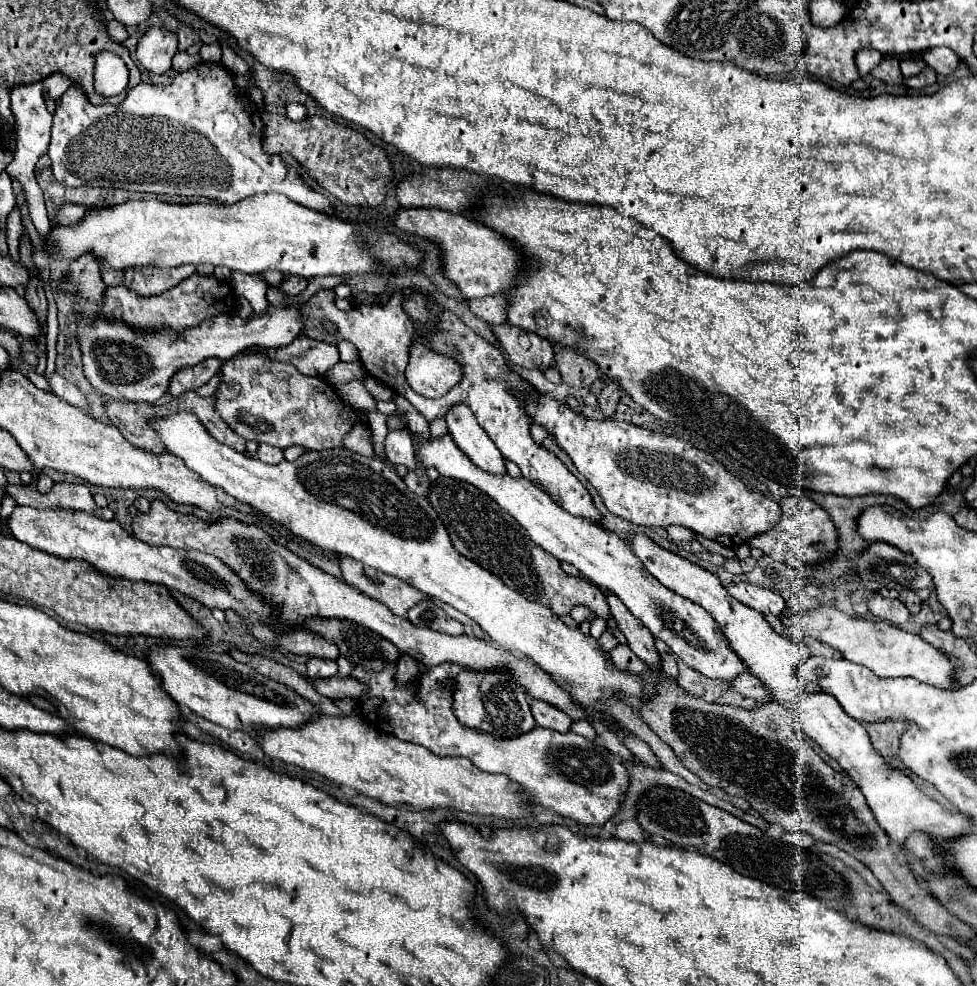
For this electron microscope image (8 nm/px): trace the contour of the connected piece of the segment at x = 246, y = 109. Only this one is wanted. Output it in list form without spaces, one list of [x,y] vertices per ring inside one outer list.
[[[203,62],[187,72],[177,74],[171,86],[141,82],[119,106],[95,106],[87,100],[79,86],[71,86],[61,96],[59,108],[53,112],[51,144],[47,156],[51,158],[51,170],[55,178],[65,186],[99,186],[147,194],[205,196],[221,204],[235,204],[247,196],[277,192],[285,194],[297,204],[303,204],[305,208],[335,216],[337,210],[333,204],[323,194],[301,182],[299,176],[295,176],[295,169],[283,164],[281,156],[269,156],[263,152],[261,134],[261,110],[247,98],[237,96],[231,74],[221,64]]]

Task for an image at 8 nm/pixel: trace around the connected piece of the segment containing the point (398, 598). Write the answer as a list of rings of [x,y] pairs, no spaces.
[[[339,556],[339,568],[347,584],[379,600],[397,616],[405,616],[413,604],[427,598],[423,592],[417,592],[415,588],[411,588],[407,582],[397,580],[395,576],[387,576],[365,564],[359,564],[347,556]]]

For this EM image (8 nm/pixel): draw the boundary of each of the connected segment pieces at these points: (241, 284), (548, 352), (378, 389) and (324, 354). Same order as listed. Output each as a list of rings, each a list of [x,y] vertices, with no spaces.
[[[233,272],[233,282],[229,282],[229,286],[233,288],[235,294],[241,294],[243,298],[247,298],[253,306],[255,312],[261,312],[263,308],[267,308],[267,284],[255,276],[255,274],[243,274],[243,272]]]
[[[507,322],[491,326],[491,332],[513,364],[539,370],[553,366],[553,346],[549,344],[549,340]]]
[[[367,378],[367,390],[375,400],[383,400],[383,402],[391,400],[391,396],[393,396],[391,388],[387,388],[387,384],[383,384],[383,382],[375,380],[375,378]]]
[[[299,336],[283,348],[261,348],[259,352],[271,360],[295,364],[295,368],[307,376],[323,376],[339,362],[339,350],[335,344],[311,340],[309,336]]]

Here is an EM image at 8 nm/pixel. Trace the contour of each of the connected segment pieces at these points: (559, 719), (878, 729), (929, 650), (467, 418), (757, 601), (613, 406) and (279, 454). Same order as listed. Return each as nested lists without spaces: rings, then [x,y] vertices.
[[[531,700],[531,712],[533,712],[537,726],[551,728],[557,732],[567,732],[573,722],[571,716],[567,716],[565,712],[561,712],[559,708],[555,708],[543,700]]]
[[[861,722],[861,724],[863,724],[863,728],[867,730],[875,752],[879,752],[885,760],[897,756],[901,734],[903,734],[905,728],[907,728],[905,722],[881,722],[881,724]]]
[[[819,608],[805,614],[795,614],[789,618],[781,618],[785,626],[785,634],[793,636],[795,640],[817,638],[843,654],[849,662],[867,666],[873,674],[881,678],[895,678],[895,676],[911,676],[919,682],[953,690],[953,666],[947,656],[943,656],[937,648],[923,642],[917,634],[909,634],[897,626],[891,626],[883,620],[869,620],[859,616],[847,616],[835,608]]]
[[[457,404],[447,412],[445,416],[449,434],[453,442],[483,470],[495,474],[505,474],[505,460],[501,458],[501,452],[489,440],[489,436],[479,428],[479,422],[475,420],[475,414],[465,404]]]
[[[731,584],[727,588],[729,594],[733,594],[735,600],[743,602],[745,606],[757,610],[759,614],[763,616],[779,616],[785,608],[785,600],[777,594],[773,594],[771,590],[765,590],[765,588],[759,588],[759,586],[753,586],[753,584]]]
[[[605,380],[603,392],[601,392],[601,396],[597,398],[597,402],[599,402],[599,410],[603,412],[603,416],[605,416],[605,418],[613,418],[613,414],[615,414],[615,410],[617,410],[617,404],[619,404],[621,394],[623,394],[623,390],[621,390],[615,382]]]
[[[259,444],[257,458],[263,460],[265,464],[279,464],[279,462],[283,460],[283,450],[273,448],[273,446],[269,446],[269,444]]]

